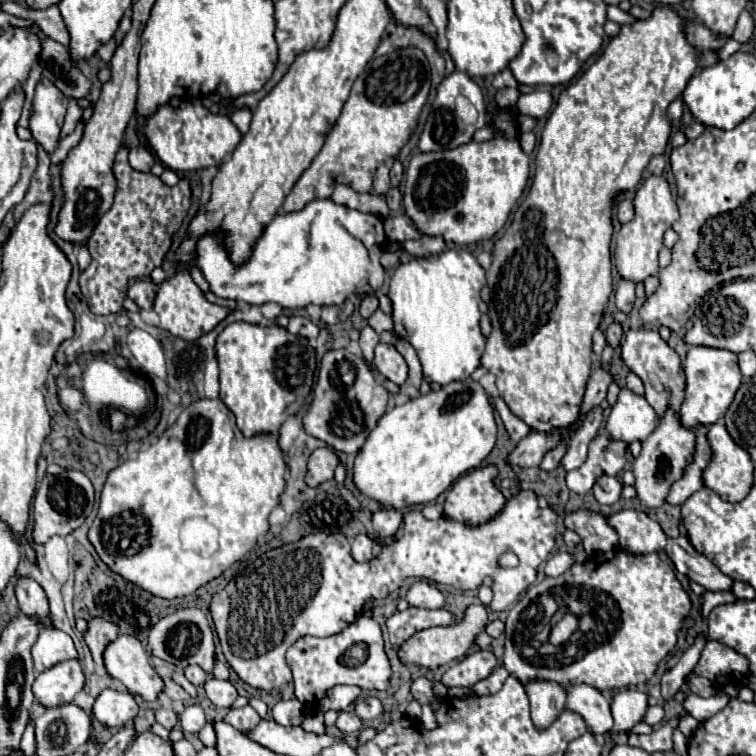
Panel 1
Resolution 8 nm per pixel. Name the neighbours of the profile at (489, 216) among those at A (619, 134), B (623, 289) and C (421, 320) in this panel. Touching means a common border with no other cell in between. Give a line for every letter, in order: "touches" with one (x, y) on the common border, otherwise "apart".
A: touches (510, 216)
B: apart
C: touches (459, 246)

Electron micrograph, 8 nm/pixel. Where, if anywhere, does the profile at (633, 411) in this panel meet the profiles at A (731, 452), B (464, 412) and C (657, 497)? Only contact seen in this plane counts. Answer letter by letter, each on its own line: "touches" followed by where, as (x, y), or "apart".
A: apart
B: apart
C: touches (653, 431)

